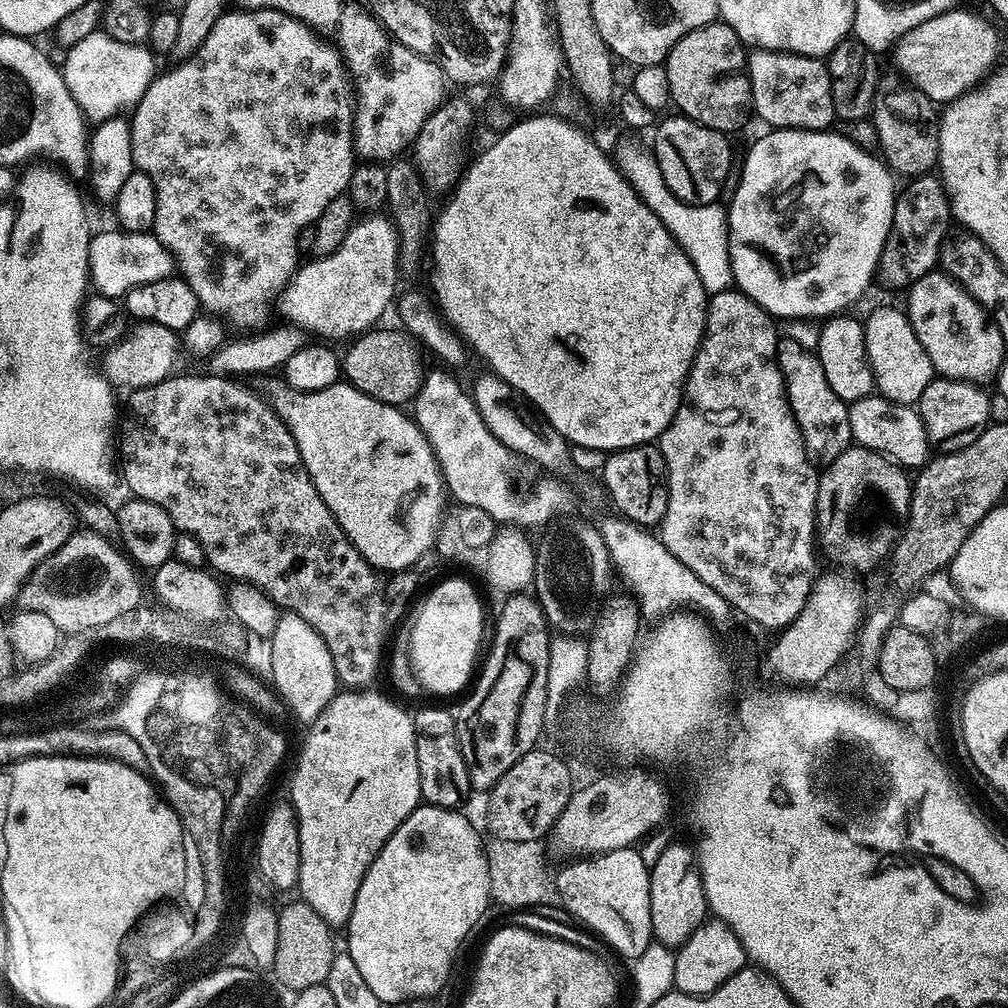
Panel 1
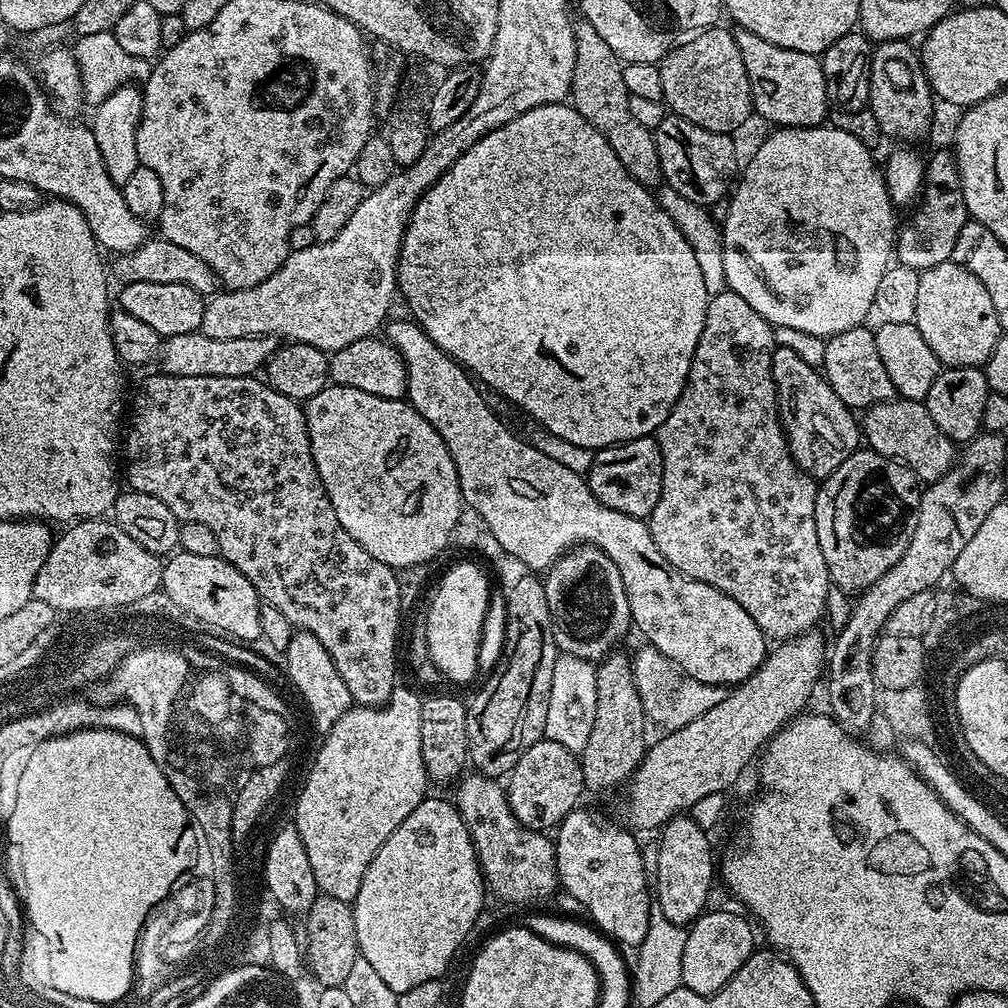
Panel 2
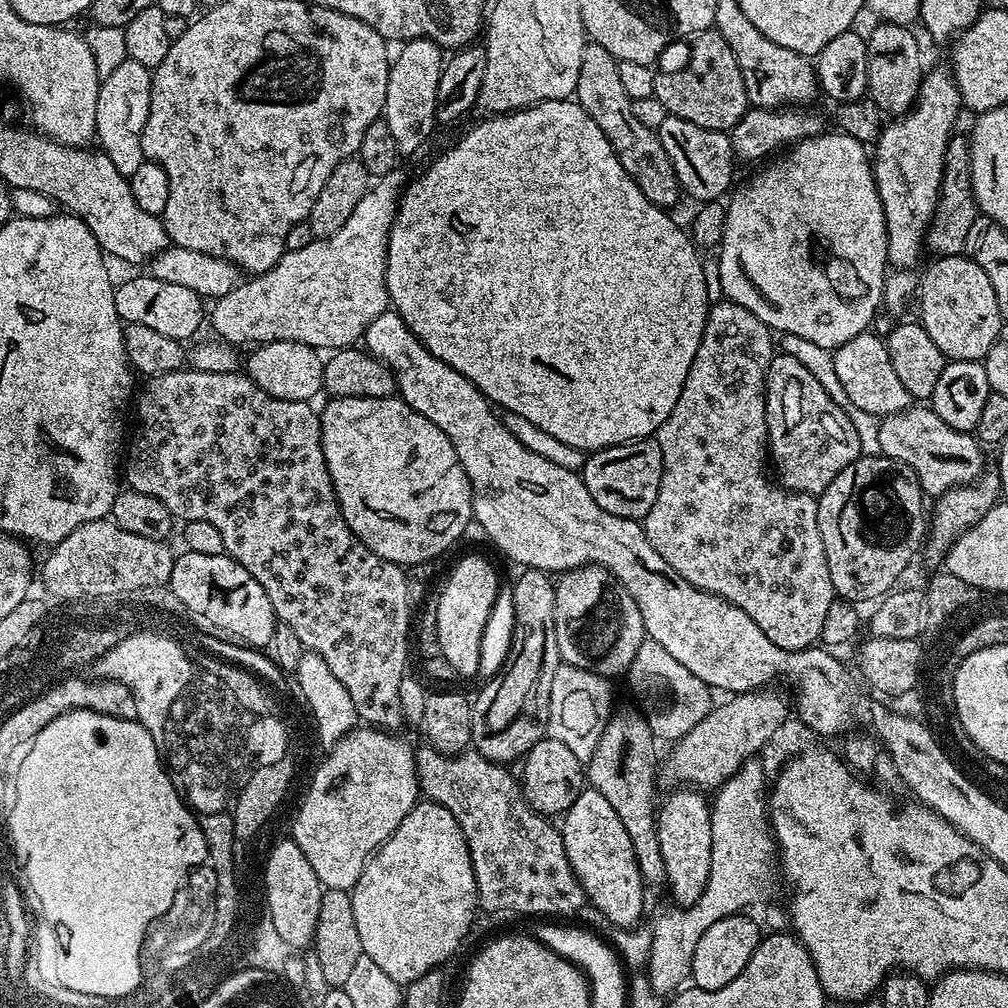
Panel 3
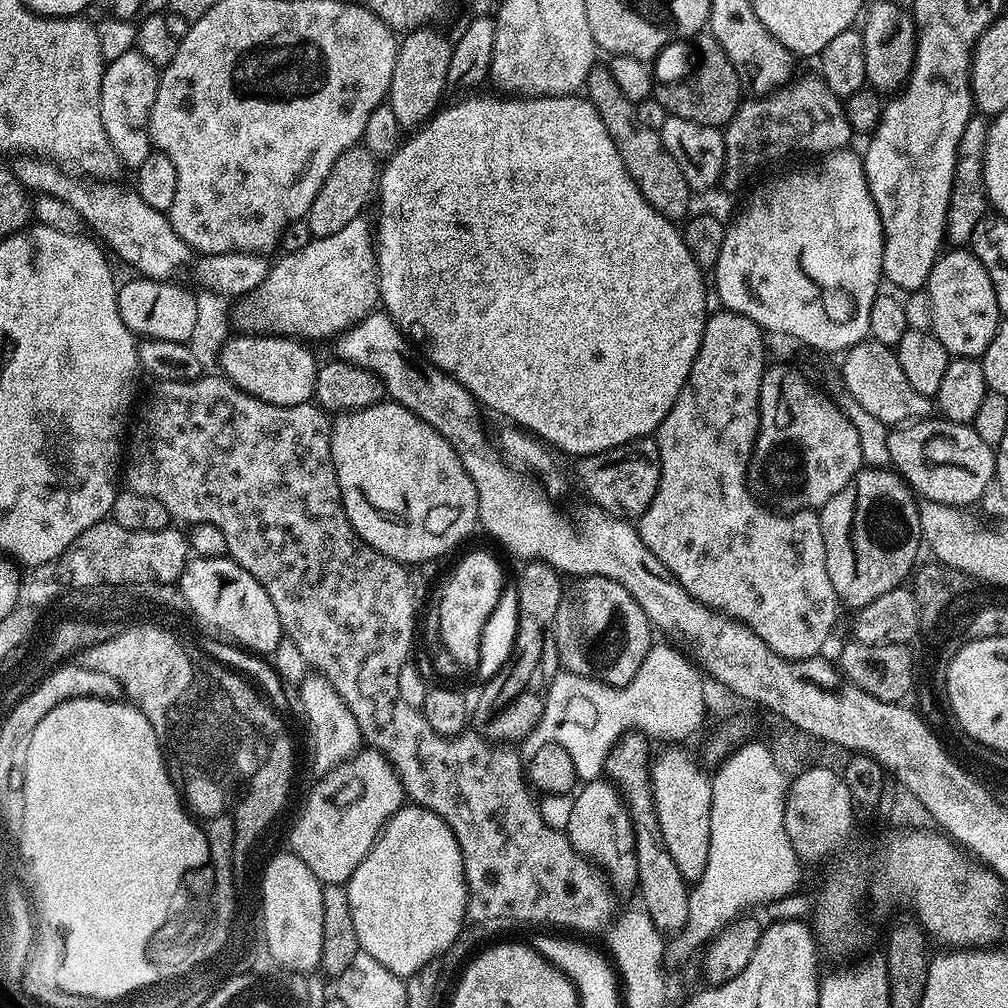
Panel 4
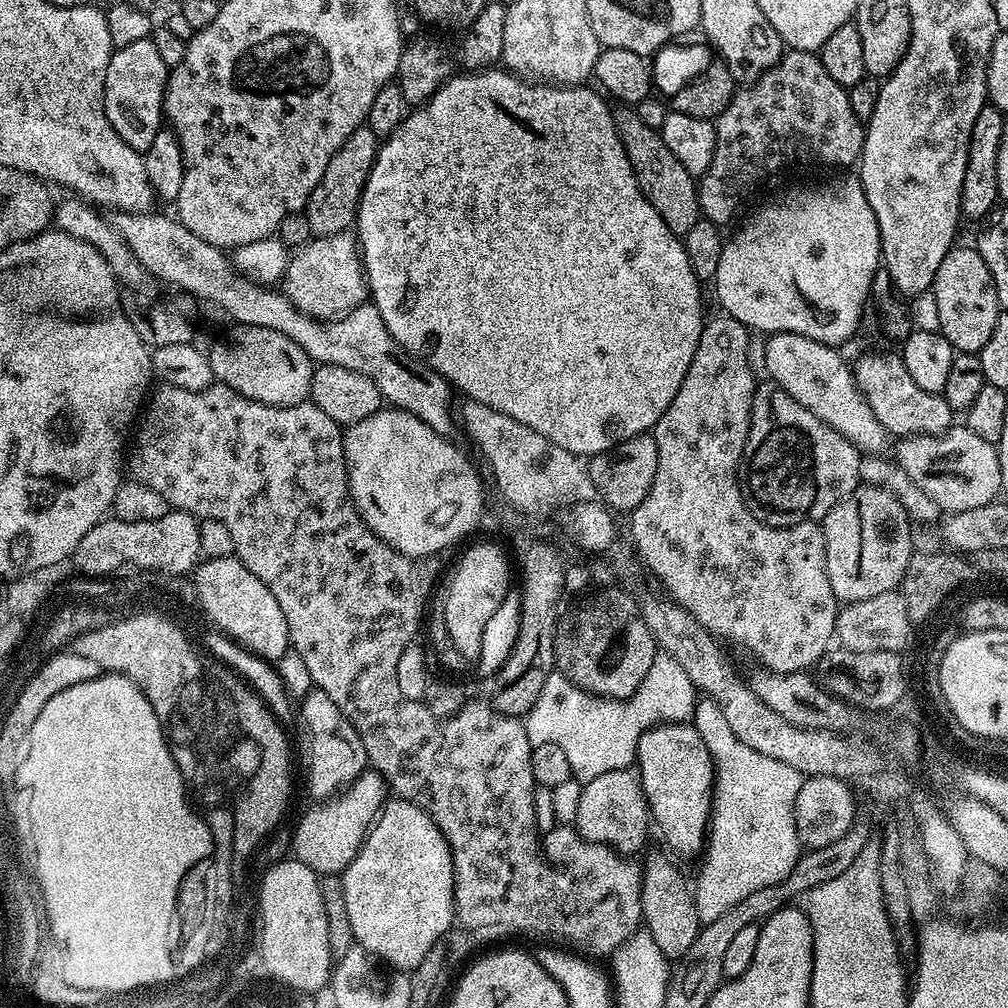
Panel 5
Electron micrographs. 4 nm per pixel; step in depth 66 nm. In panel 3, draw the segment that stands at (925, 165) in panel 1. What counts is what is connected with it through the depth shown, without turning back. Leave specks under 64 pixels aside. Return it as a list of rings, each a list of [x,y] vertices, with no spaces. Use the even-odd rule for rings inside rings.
[[[902,24],[875,25],[872,33],[867,33],[868,42],[868,91],[882,113],[899,118],[912,111],[916,96],[920,93],[920,81],[924,79],[926,65],[920,57],[920,44],[911,27]]]

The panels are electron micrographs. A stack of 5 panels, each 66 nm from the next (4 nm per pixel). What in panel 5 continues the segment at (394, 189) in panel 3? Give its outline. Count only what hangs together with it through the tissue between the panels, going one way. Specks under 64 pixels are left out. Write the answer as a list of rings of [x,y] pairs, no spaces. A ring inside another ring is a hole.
[[[351,231],[333,236],[318,236],[308,241],[289,259],[282,279],[284,297],[302,314],[316,320],[335,320],[345,316],[369,299],[368,281],[364,278],[364,261],[360,258],[359,243]]]

